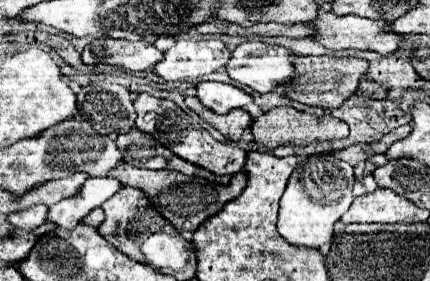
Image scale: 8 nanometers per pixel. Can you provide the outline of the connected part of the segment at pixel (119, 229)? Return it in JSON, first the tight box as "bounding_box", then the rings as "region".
{"bounding_box":[99,188,161,264],"region":[[[121,188],[115,192],[107,204],[103,204],[105,222],[99,226],[99,234],[113,244],[119,252],[131,256],[133,260],[146,264],[139,246],[139,234],[145,228],[141,216],[161,216],[145,198],[141,190]]]}

